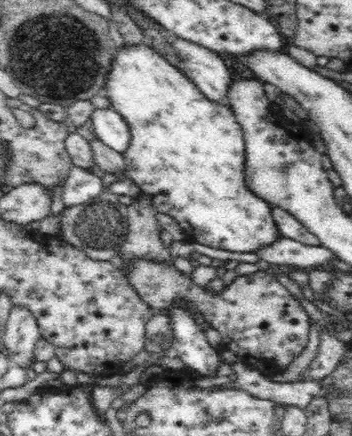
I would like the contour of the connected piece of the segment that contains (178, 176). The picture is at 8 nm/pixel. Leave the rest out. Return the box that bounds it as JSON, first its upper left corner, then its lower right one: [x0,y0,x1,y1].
[100,42,280,253]

